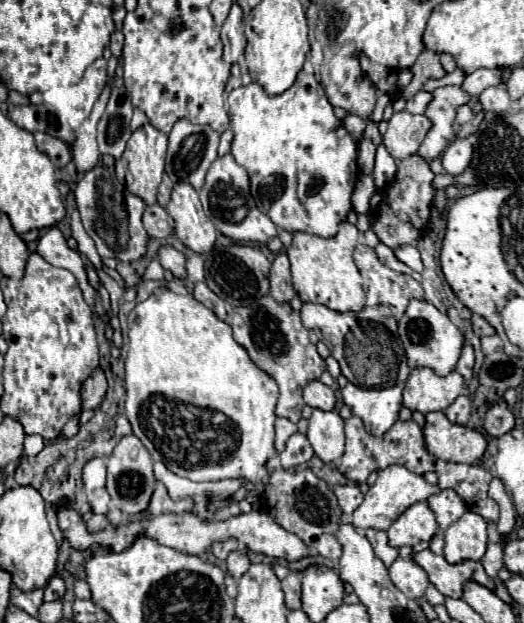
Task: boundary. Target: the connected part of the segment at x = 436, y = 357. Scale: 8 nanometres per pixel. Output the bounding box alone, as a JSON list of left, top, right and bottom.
[399,299,463,375]

